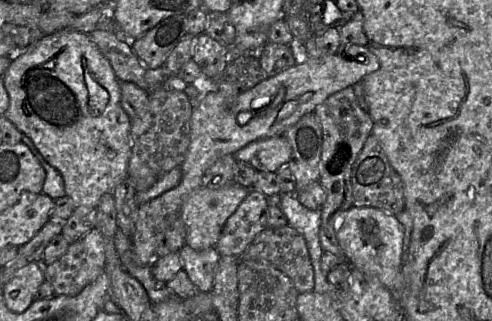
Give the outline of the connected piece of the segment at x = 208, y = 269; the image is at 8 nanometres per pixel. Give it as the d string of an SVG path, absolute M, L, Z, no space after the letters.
M184 245L179 254L183 270L187 273L190 281L200 292L211 292L215 270L221 257L216 248L198 251Z

